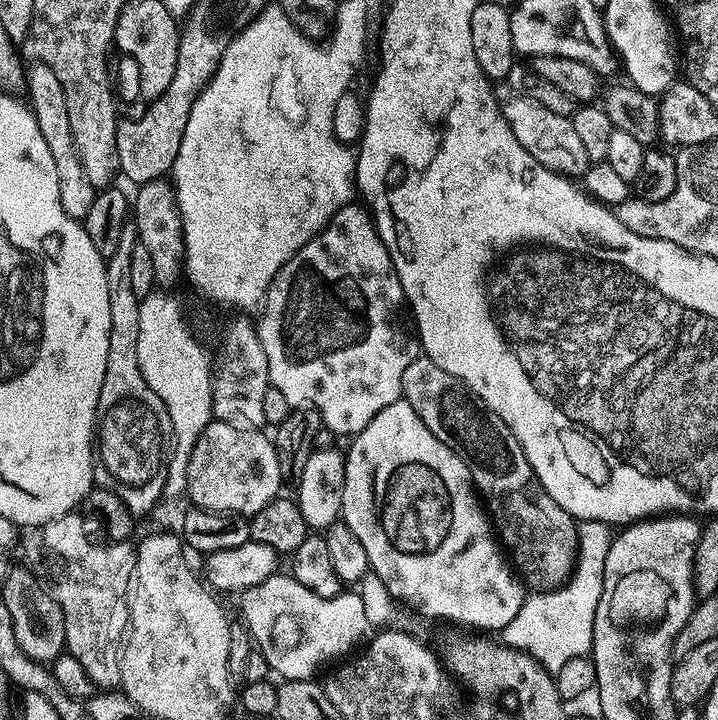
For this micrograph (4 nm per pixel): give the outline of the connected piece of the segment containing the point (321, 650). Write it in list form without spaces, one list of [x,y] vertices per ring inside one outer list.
[[[290,574],[266,578],[266,582],[258,582],[258,586],[250,586],[239,593],[238,600],[249,637],[255,647],[266,654],[269,669],[284,680],[313,679],[317,675],[316,668],[338,657],[347,657],[374,634],[359,593],[341,592],[334,599],[322,598]]]

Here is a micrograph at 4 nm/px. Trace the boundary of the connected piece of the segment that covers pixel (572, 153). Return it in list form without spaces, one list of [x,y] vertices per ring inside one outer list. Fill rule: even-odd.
[[[527,94],[509,95],[509,100],[503,101],[504,117],[512,127],[514,138],[526,146],[526,150],[542,166],[560,173],[569,178],[583,178],[588,172],[589,159],[586,154],[586,146],[582,146],[578,139],[578,133],[574,131],[571,119],[562,114],[554,114],[554,110],[546,110],[538,101]]]

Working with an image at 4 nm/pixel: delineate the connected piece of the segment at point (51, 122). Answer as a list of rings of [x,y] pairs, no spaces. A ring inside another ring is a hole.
[[[37,63],[31,65],[26,76],[30,83],[30,92],[32,88],[32,102],[36,106],[36,122],[42,130],[42,138],[46,138],[46,146],[50,146],[54,166],[58,169],[58,198],[62,198],[62,210],[66,210],[70,218],[82,222],[86,214],[90,214],[90,206],[94,206],[98,189],[90,186],[90,178],[86,178],[86,170],[82,170],[82,162],[70,134],[70,117],[66,114],[66,94],[62,90],[62,82],[54,78],[54,70],[50,70],[50,66]]]

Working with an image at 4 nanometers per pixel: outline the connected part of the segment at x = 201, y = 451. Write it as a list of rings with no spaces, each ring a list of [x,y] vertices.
[[[213,419],[212,423],[208,424],[202,434],[198,434],[198,442],[194,442],[194,450],[188,459],[188,490],[186,493],[187,499],[192,499],[191,503],[197,508],[205,508],[211,512],[230,512],[234,516],[242,516],[251,518],[258,510],[262,510],[262,506],[269,504],[271,500],[277,499],[281,495],[280,484],[282,485],[282,477],[280,467],[278,466],[278,454],[276,453],[276,445],[271,439],[264,437],[265,433],[260,430],[250,428],[239,428],[234,424],[227,424],[218,419]]]

